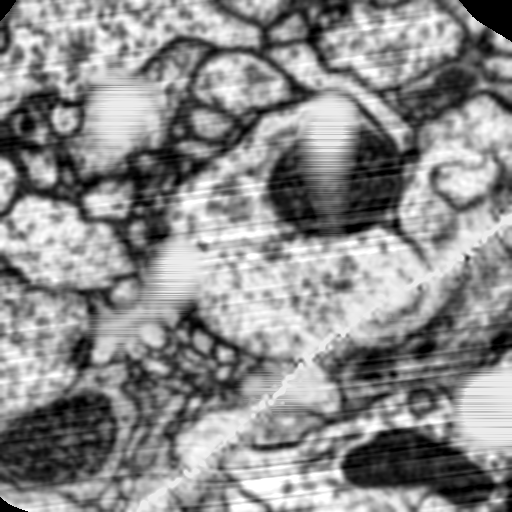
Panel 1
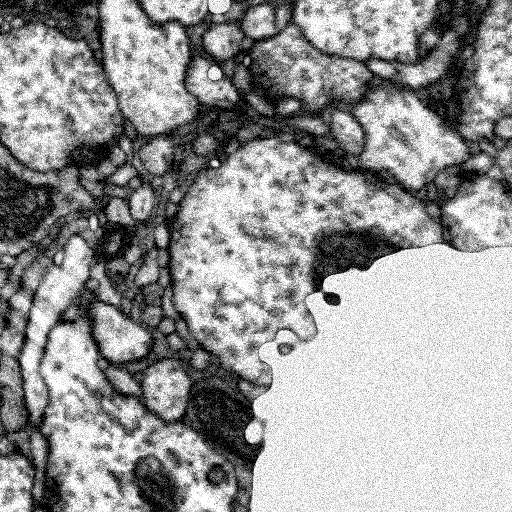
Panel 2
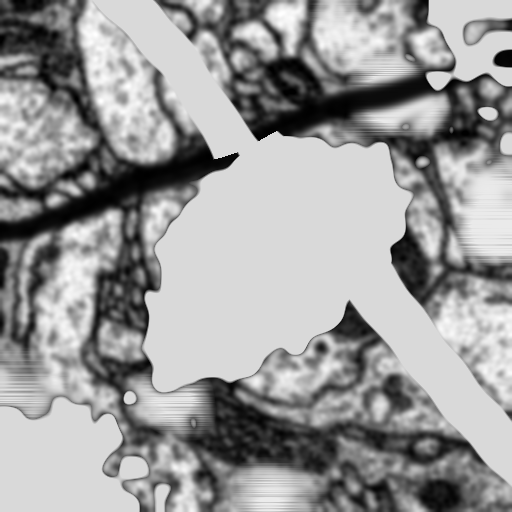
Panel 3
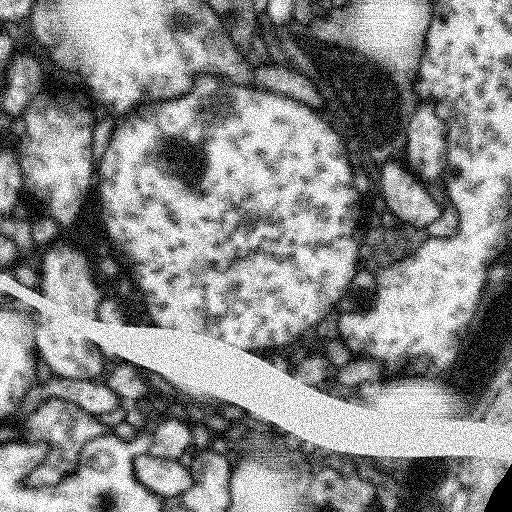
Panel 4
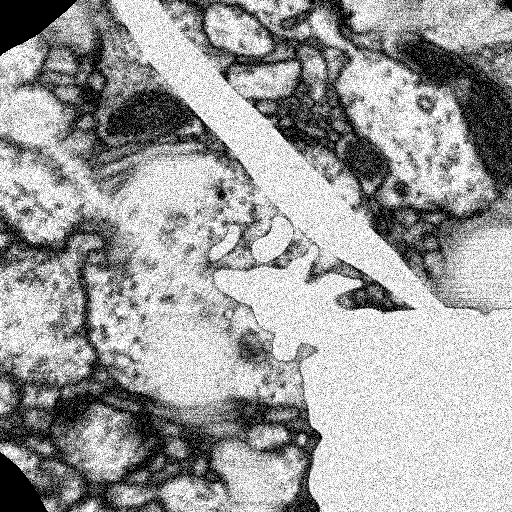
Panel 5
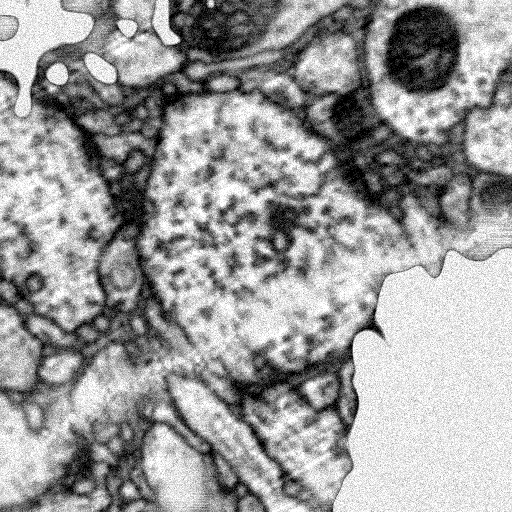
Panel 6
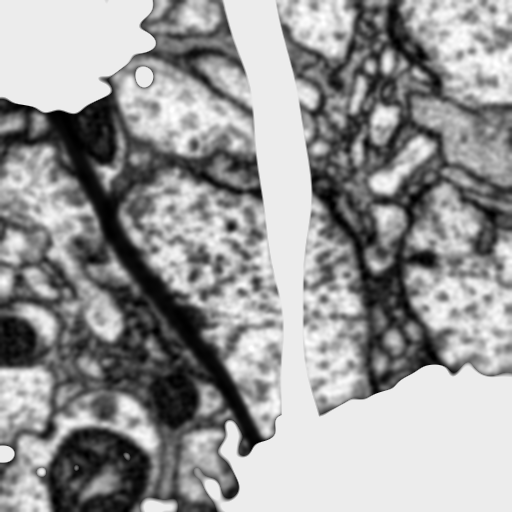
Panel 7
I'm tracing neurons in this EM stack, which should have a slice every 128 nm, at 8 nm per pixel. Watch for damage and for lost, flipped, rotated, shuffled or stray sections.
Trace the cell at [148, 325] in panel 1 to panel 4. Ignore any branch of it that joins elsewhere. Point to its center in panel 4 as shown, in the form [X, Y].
[312, 371]

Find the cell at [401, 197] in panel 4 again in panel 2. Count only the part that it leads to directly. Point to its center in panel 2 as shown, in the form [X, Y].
[120, 340]

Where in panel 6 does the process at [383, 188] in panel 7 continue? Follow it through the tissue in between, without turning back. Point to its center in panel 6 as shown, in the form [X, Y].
[54, 371]

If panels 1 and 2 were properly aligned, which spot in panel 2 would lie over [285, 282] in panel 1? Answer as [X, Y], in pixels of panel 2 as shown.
[259, 297]

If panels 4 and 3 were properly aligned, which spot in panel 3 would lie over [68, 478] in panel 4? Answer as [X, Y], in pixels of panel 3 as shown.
[316, 10]

